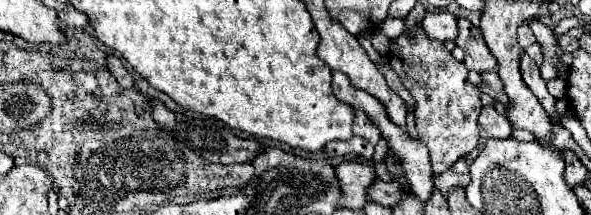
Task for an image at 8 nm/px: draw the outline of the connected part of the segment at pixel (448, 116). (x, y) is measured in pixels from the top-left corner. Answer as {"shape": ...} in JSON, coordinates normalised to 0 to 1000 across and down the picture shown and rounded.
{"shape":[[[706,130],[706,158],[699,177],[679,158],[672,186],[665,186],[658,260],[662,260],[662,316],[675,344],[679,381],[702,456],[701,544],[707,637],[724,688],[733,800],[746,809],[763,763],[770,763],[773,735],[780,735],[807,688],[807,660],[810,660],[807,549],[817,502],[817,484],[810,465],[810,419],[790,381],[790,316],[783,298],[770,288],[763,242],[756,242],[746,195],[719,186],[719,167],[712,167],[712,130]]]}

